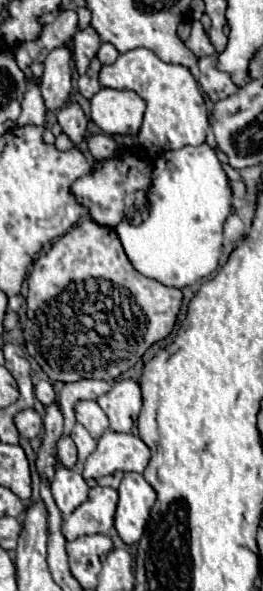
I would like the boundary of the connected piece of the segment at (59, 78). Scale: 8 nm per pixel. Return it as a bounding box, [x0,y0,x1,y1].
[39,46,71,112]

